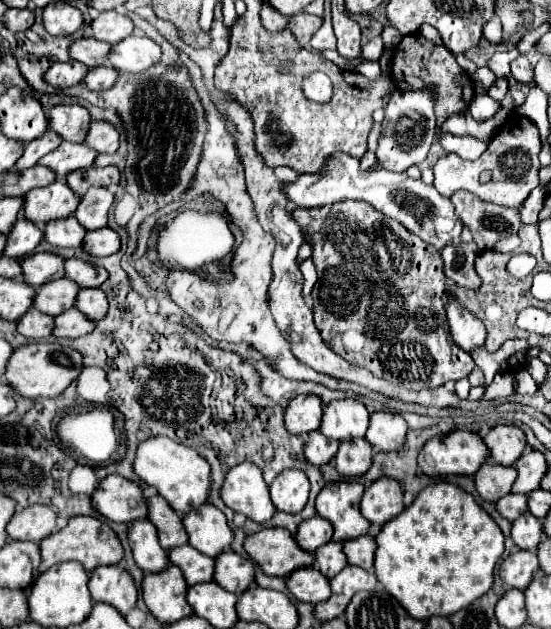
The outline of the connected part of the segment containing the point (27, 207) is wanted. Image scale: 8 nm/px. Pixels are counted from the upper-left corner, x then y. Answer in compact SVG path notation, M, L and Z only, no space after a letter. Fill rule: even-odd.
M56 179L48 187L32 189L30 193L26 193L22 213L28 221L42 227L46 221L70 217L78 201L78 195L66 185L66 181Z

